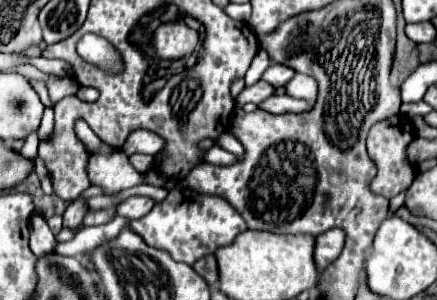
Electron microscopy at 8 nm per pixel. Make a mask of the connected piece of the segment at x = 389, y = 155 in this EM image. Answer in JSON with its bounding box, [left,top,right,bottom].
[368,115,416,199]

